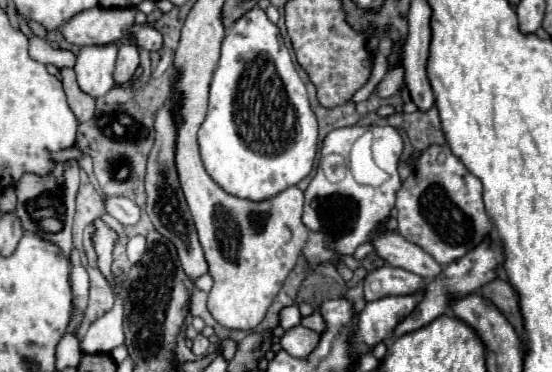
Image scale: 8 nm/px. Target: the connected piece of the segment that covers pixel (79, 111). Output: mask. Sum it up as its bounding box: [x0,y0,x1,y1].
[60,69,96,123]

